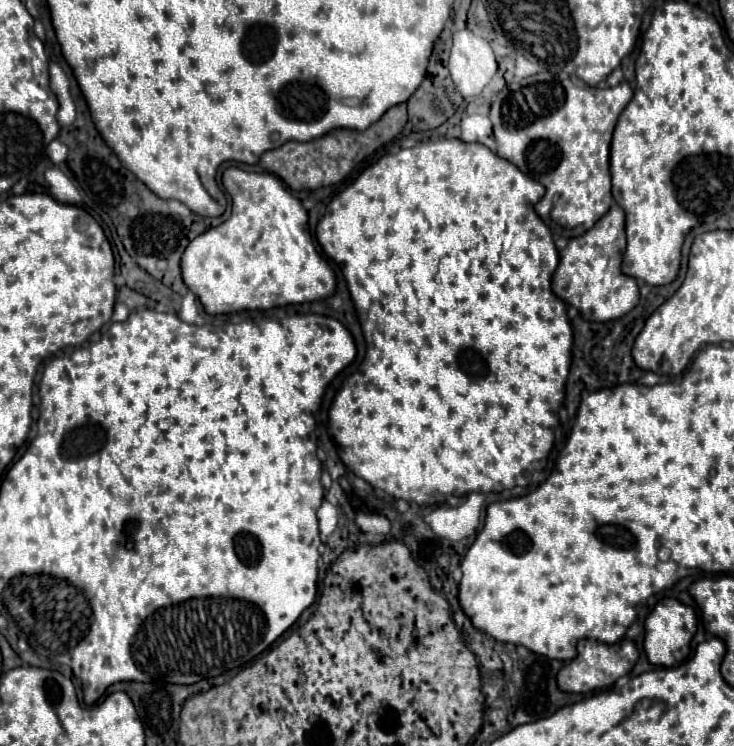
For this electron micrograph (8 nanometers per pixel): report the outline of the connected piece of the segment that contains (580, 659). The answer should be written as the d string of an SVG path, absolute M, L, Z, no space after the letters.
M581 640L577 644L577 652L579 652L577 658L567 663L567 666L563 666L557 674L557 684L559 684L559 690L563 690L563 692L585 694L585 692L591 692L591 690L597 690L597 688L611 686L621 676L629 674L631 668L635 666L637 658L639 658L639 652L637 652L635 644L629 642L629 640L621 640L613 646L597 642L597 640Z

